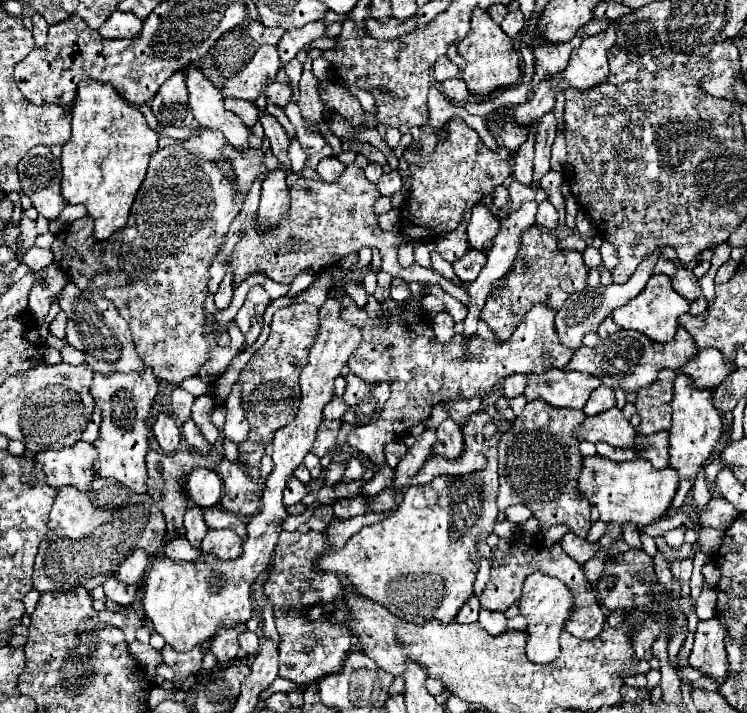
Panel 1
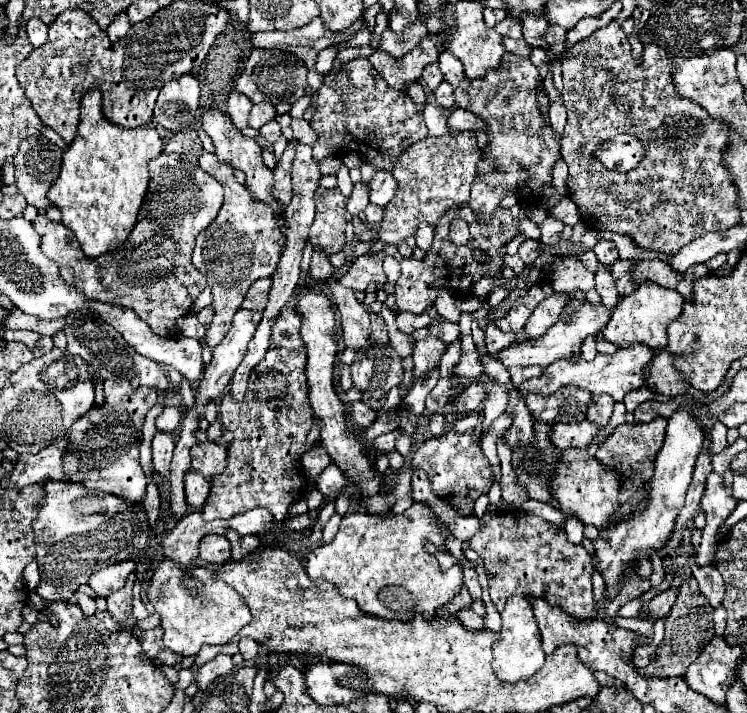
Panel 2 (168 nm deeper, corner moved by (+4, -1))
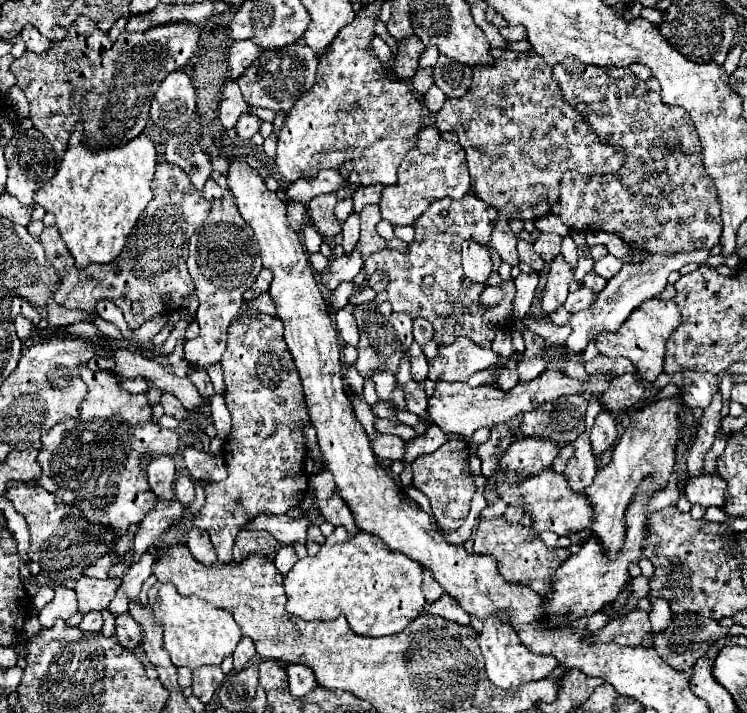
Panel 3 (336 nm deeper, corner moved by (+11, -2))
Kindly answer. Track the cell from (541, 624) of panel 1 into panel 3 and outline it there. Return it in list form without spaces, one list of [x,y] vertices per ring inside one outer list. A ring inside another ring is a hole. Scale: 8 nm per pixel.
[[[491,617],[483,623],[483,629],[479,633],[479,647],[481,653],[485,657],[485,671],[487,677],[493,685],[501,687],[501,689],[513,689],[525,681],[537,681],[547,677],[551,671],[555,671],[559,665],[559,661],[555,657],[549,655],[537,655],[531,653],[517,637],[517,631],[503,619]]]

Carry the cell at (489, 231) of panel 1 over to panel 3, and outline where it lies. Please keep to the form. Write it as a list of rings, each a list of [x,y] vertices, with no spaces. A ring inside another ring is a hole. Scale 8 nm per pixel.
[[[489,49],[493,53],[493,63],[491,65],[479,65],[479,67],[473,67],[473,85],[471,89],[461,97],[461,99],[447,99],[445,105],[439,109],[439,113],[435,115],[435,127],[441,129],[441,131],[455,131],[457,137],[459,137],[459,143],[463,145],[465,149],[465,157],[467,157],[467,167],[469,167],[469,175],[471,175],[471,187],[473,191],[477,193],[479,199],[483,199],[485,203],[493,205],[497,211],[499,211],[499,221],[497,225],[493,227],[495,231],[491,233],[491,239],[489,239],[489,247],[497,249],[499,255],[509,263],[509,265],[517,265],[517,251],[515,251],[515,245],[517,245],[517,235],[511,231],[509,227],[509,221],[511,219],[519,219],[519,221],[535,221],[543,215],[547,215],[551,211],[551,207],[559,201],[559,185],[561,185],[561,177],[565,171],[577,171],[581,175],[607,175],[607,173],[617,173],[621,163],[623,163],[623,151],[619,151],[617,147],[613,145],[603,145],[599,141],[599,137],[587,127],[587,121],[569,105],[563,101],[563,93],[561,93],[561,87],[557,85],[557,81],[553,81],[553,69],[549,65],[545,65],[545,61],[541,61],[541,57],[537,55],[529,55],[533,53],[531,51],[511,51],[511,49]]]

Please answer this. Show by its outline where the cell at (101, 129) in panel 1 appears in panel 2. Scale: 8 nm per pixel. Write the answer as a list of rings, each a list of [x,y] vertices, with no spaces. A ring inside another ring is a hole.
[[[100,90],[84,94],[76,138],[62,156],[62,170],[48,200],[62,210],[62,224],[76,234],[86,256],[110,252],[128,238],[148,190],[146,164],[160,152],[162,140],[154,128],[120,128],[104,116]]]

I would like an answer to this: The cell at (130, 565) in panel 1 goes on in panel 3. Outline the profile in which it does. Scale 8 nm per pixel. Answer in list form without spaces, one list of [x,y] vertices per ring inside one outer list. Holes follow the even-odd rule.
[[[81,577],[77,581],[77,601],[79,607],[77,611],[81,615],[87,615],[89,611],[105,611],[115,597],[117,587],[121,585],[119,579],[91,579],[91,577]]]

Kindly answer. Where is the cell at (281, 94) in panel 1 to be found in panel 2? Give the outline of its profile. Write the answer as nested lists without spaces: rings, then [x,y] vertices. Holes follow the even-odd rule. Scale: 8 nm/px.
[[[254,104],[252,112],[250,112],[250,126],[252,128],[260,128],[262,124],[266,124],[268,120],[272,120],[276,116],[276,106],[274,104]]]

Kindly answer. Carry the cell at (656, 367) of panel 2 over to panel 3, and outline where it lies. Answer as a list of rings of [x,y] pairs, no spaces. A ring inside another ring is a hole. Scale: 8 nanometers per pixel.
[[[625,373],[619,377],[613,377],[613,381],[609,383],[609,389],[605,389],[605,393],[601,393],[601,401],[605,405],[605,409],[609,409],[609,413],[619,413],[623,409],[629,409],[633,405],[637,405],[643,399],[655,397],[657,391],[655,389],[647,389],[637,381],[637,375]]]

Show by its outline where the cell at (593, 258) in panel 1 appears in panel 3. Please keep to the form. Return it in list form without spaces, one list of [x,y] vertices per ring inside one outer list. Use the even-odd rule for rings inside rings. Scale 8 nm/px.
[[[587,273],[587,275],[585,275],[585,279],[583,279],[583,285],[585,285],[585,287],[589,287],[591,291],[599,293],[599,291],[607,285],[607,279],[603,279],[603,277],[595,275],[595,273]]]

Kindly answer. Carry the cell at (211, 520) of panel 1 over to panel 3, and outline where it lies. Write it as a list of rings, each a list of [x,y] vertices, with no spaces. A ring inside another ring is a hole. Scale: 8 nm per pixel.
[[[241,531],[233,545],[233,559],[243,561],[249,553],[261,553],[271,557],[277,551],[277,539],[265,531]]]

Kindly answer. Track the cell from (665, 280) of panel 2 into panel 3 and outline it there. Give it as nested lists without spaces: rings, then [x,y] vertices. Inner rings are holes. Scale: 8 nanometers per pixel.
[[[607,255],[607,257],[603,257],[601,261],[597,261],[591,271],[593,271],[593,273],[599,273],[599,275],[605,277],[605,279],[609,279],[609,277],[613,277],[619,269],[621,269],[621,261],[615,259],[615,257],[611,257],[611,255]]]

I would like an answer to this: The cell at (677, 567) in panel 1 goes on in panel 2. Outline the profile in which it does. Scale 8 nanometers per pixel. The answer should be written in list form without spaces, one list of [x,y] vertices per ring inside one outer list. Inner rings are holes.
[[[668,588],[668,590],[660,592],[658,596],[654,596],[654,600],[650,600],[650,604],[648,604],[648,616],[650,618],[664,618],[664,616],[668,616],[676,596],[678,596],[678,588]]]

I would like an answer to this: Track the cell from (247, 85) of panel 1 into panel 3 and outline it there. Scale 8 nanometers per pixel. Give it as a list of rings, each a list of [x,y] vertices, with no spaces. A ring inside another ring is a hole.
[[[295,43],[283,49],[273,49],[263,53],[257,61],[249,65],[249,69],[237,79],[245,101],[251,107],[265,107],[275,113],[287,113],[295,103],[297,97],[305,95],[315,83],[317,71],[317,55],[305,43]]]

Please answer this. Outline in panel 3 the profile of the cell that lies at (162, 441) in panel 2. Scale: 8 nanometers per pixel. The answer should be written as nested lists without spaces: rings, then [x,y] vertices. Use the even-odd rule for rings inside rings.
[[[161,455],[149,463],[149,487],[163,501],[173,501],[173,481],[175,481],[175,463],[171,457]]]

